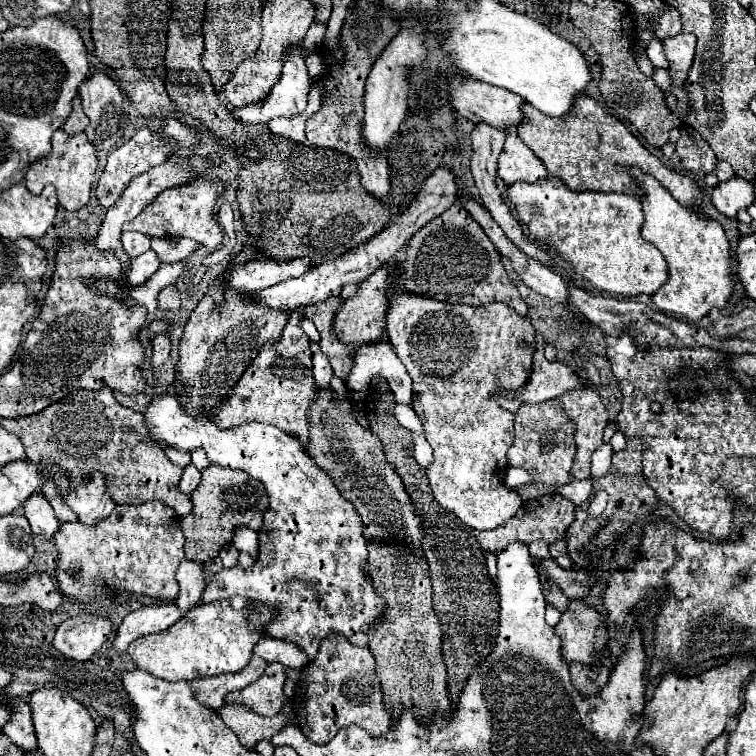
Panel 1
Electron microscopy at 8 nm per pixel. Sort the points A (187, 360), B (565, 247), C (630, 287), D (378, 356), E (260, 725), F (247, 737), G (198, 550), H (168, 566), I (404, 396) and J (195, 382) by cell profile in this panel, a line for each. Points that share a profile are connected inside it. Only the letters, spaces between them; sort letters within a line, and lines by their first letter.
A J
B C
D I
E F
G
H

